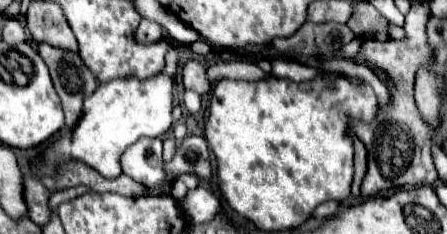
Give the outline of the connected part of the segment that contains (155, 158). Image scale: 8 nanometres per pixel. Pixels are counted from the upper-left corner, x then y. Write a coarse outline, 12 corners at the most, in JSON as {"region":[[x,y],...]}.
{"region":[[139,138],[121,172],[143,186],[163,182],[161,138]]}

